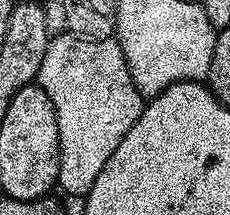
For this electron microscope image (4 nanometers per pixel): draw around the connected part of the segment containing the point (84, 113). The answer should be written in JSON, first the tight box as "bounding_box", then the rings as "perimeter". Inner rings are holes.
{"bounding_box":[39,31,144,197],"perimeter":[[[63,31],[49,40],[39,67],[39,84],[54,105],[59,131],[57,184],[78,197],[87,196],[98,172],[106,165],[138,119],[144,98],[134,87],[120,42],[115,38],[87,38]]]}

